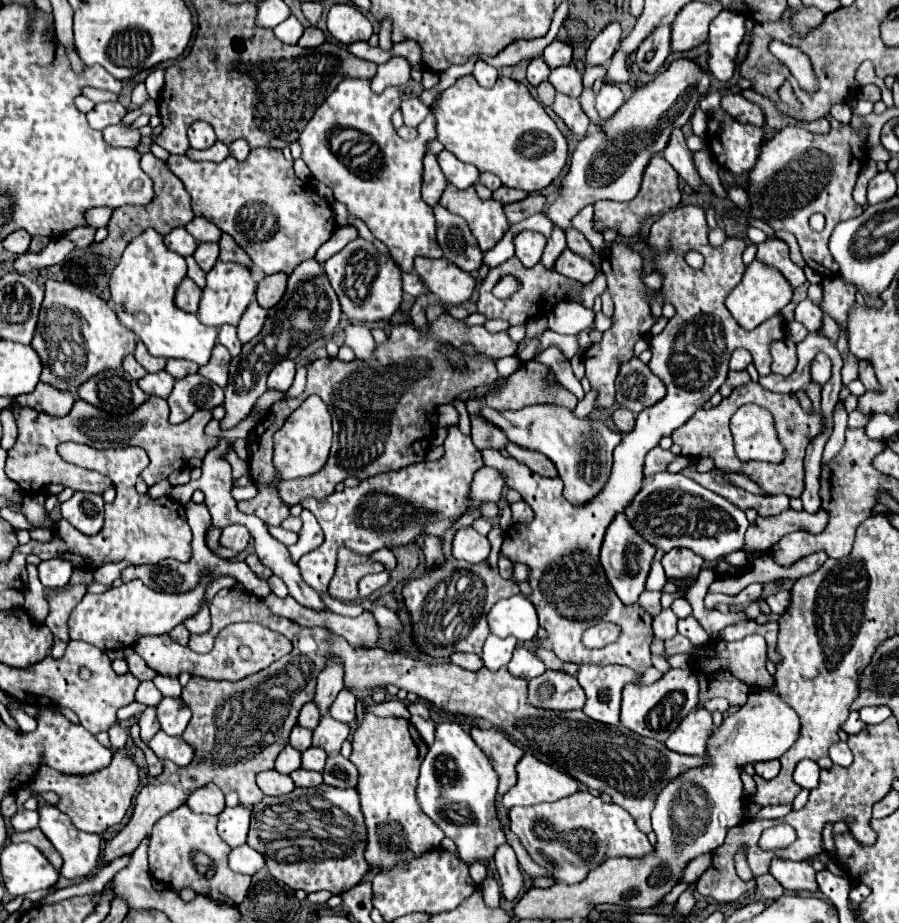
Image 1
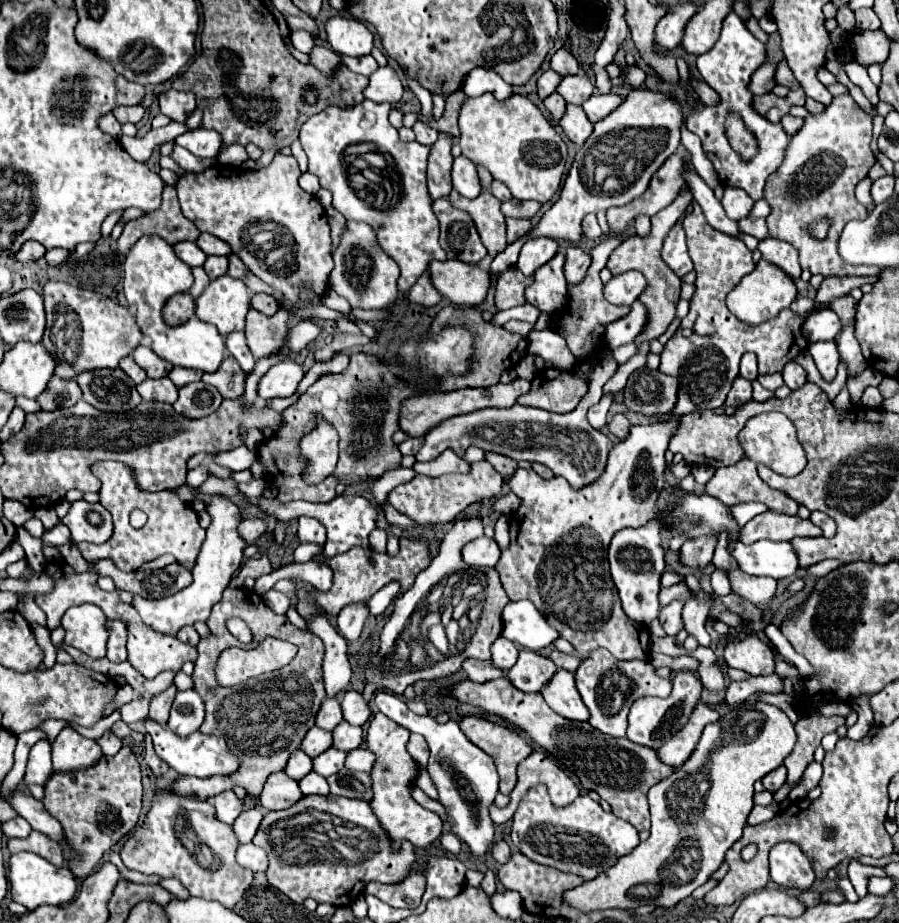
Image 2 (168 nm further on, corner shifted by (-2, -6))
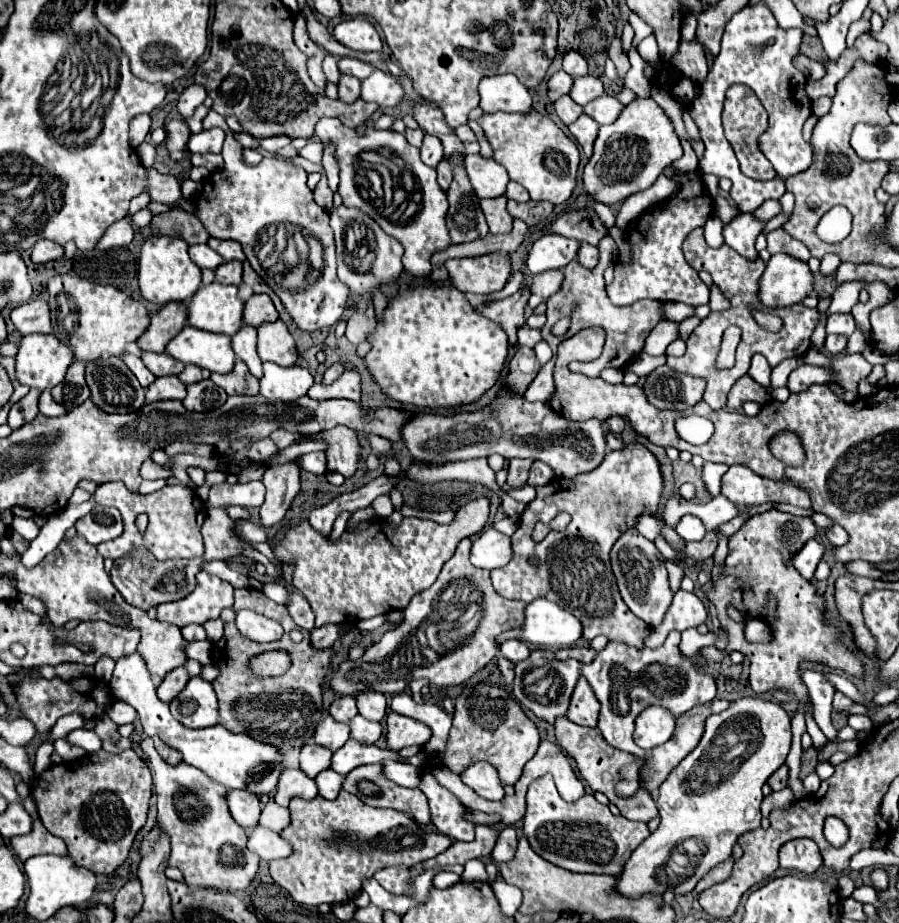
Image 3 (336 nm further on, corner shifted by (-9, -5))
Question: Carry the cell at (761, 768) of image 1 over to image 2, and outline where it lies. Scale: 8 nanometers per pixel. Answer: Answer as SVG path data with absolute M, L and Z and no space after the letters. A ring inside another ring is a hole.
M778 766L776 770L768 772L768 774L762 778L764 788L770 790L770 792L776 792L784 782L786 782L786 768L784 768L784 766Z

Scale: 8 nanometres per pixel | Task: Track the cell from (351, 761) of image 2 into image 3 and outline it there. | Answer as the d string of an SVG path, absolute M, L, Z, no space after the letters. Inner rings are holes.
M383 761L383 771L389 779L393 779L399 785L405 787L417 787L419 785L419 769L409 763L397 763L397 761Z

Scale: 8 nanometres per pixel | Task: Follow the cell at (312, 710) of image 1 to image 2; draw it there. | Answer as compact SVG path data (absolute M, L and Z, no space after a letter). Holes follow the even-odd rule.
M326 698L316 716L316 726L322 730L332 730L342 720L342 708L334 698Z

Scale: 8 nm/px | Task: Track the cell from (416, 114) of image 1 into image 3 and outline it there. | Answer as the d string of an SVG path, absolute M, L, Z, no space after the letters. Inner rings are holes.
M425 135L421 145L421 161L429 167L437 167L443 159L443 147L441 141L435 135Z

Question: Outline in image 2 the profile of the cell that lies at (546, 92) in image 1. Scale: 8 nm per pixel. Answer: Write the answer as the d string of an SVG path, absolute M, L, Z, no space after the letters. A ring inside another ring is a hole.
M550 94L546 100L544 100L544 106L546 106L546 110L554 116L554 120L560 120L562 118L562 114L564 114L564 106L566 106L566 102L564 102L564 98L560 96L560 94Z

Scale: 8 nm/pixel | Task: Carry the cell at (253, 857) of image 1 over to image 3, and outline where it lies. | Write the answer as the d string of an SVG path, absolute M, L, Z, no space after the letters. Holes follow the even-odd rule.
M255 827L251 831L247 847L251 851L255 851L265 861L273 861L273 859L281 859L281 857L289 857L291 855L289 843L279 833L269 831L265 827Z

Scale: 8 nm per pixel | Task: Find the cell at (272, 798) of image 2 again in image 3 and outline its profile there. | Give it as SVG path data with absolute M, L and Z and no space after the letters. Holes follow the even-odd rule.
M287 769L281 773L275 801L283 807L289 805L293 797L303 797L303 799L313 799L317 797L317 783L315 779L307 777L301 769Z

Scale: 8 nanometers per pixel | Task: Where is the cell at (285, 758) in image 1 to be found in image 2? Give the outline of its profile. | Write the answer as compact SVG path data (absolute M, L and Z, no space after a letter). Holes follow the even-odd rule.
M302 750L292 752L292 754L290 754L290 760L288 760L286 768L284 768L284 772L286 772L290 778L294 778L294 780L304 778L310 770L312 770L312 758L306 756Z

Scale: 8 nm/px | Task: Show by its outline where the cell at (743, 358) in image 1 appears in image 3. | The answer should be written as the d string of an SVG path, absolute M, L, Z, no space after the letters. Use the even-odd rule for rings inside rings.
M755 355L751 361L751 369L749 375L763 387L769 387L769 375L771 375L771 367L767 363L767 359L763 355Z

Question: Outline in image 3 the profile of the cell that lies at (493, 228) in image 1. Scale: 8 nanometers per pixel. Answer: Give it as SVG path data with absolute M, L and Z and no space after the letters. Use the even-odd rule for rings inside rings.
M497 197L497 199L481 199L481 209L485 213L489 233L499 235L499 233L509 233L513 217L507 213L507 197Z

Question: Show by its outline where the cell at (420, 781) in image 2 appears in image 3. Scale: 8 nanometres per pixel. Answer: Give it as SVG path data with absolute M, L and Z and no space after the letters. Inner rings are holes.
M427 757L427 763L421 767L421 783L419 783L419 789L429 799L429 813L431 813L433 825L443 835L449 835L455 841L473 841L475 825L465 817L467 807L453 793L441 787L435 781L435 775L431 775L431 771L439 765L441 765L439 759L435 761Z

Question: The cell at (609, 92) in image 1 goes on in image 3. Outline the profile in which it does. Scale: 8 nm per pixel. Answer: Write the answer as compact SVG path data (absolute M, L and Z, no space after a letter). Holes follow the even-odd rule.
M603 95L601 99L595 99L583 107L583 111L591 119L595 119L599 125L609 125L609 123L617 121L617 117L621 115L621 109L623 109L623 105L611 95Z

